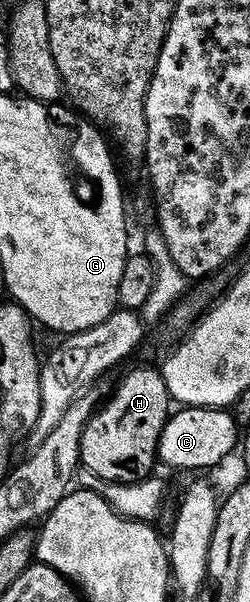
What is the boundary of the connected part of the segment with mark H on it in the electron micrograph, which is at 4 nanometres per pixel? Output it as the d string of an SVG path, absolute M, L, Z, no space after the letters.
M130 368L118 380L114 393L88 418L80 434L81 467L92 470L108 482L136 482L155 471L158 439L172 411L170 391L161 371L154 368Z

